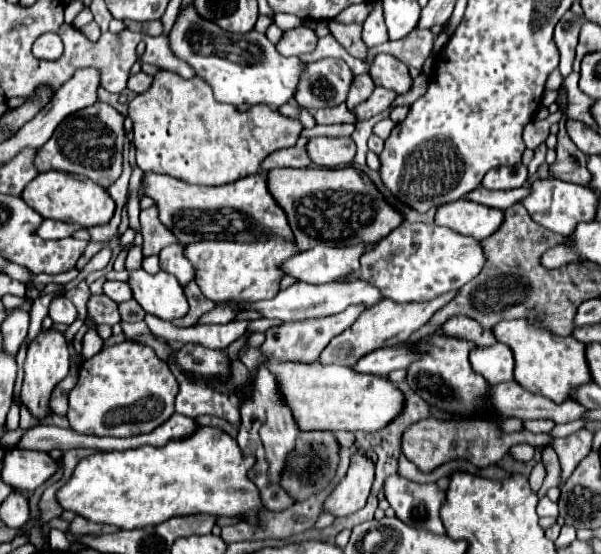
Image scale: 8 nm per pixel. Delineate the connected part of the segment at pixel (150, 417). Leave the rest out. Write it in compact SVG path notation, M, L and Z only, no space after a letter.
M124 340L102 348L96 356L84 360L78 370L78 382L68 400L68 422L74 432L94 436L138 436L148 434L174 414L178 380L164 360L146 344Z

